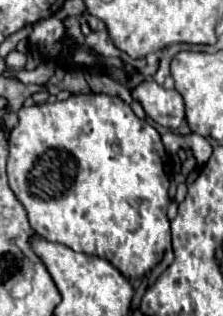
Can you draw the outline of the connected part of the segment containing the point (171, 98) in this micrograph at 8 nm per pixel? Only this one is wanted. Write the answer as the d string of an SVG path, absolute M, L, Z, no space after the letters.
M154 80L140 82L132 88L132 98L138 100L144 112L160 126L176 130L184 122L184 102L176 90L166 90Z

